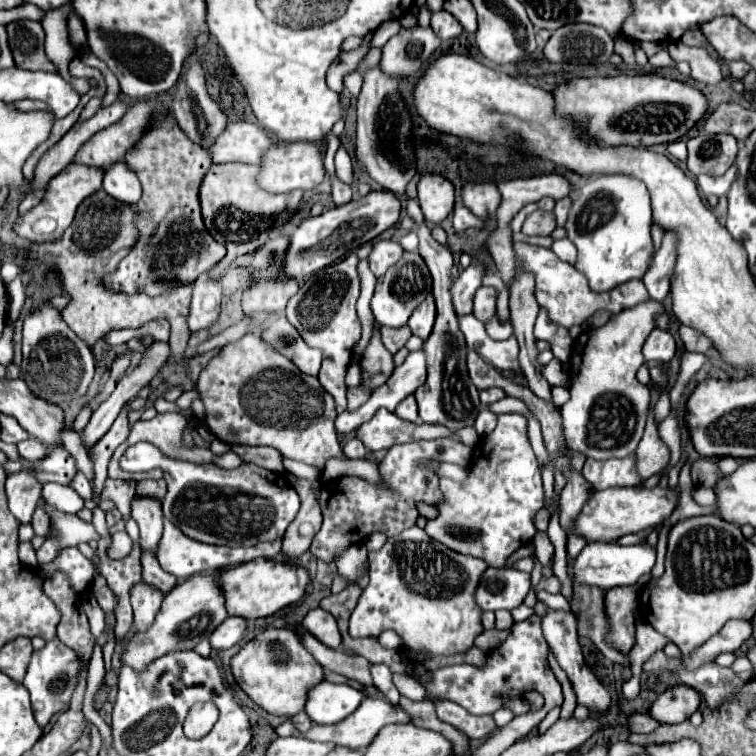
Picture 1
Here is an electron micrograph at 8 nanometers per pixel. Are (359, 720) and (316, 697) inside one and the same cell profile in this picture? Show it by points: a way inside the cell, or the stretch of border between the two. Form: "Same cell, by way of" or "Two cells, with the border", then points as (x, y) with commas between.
Two cells, with the border (313, 724), (333, 725), (343, 721), (358, 709), (364, 697)

